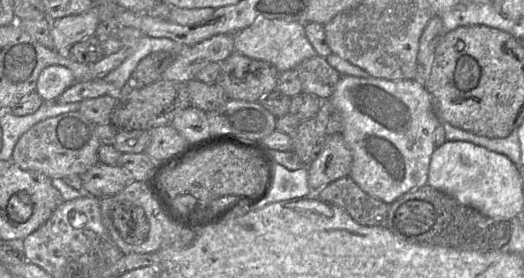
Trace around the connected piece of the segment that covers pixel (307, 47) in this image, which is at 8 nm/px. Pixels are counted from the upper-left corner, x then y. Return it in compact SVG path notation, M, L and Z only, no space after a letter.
M262 18L233 34L234 51L252 59L268 62L281 73L295 69L303 61L317 55L306 37L305 24L280 19Z

